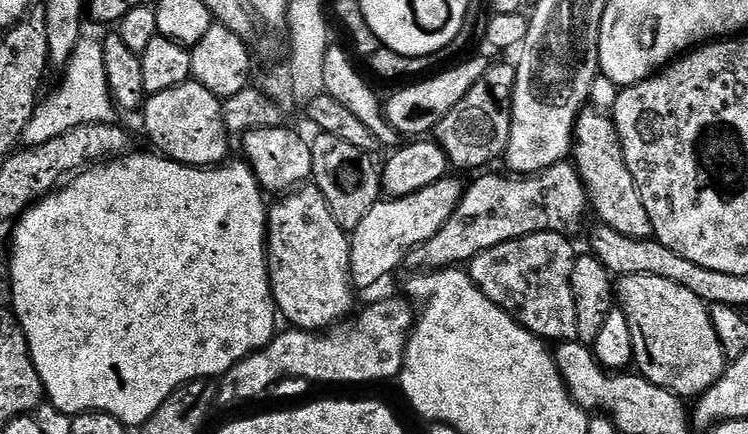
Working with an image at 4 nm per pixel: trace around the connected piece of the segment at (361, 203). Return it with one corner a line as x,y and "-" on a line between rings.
320,132
317,137
317,140
311,141
314,187
326,198
338,226
350,234
382,199
381,169
372,161
373,157
369,153
352,146
345,139
324,132

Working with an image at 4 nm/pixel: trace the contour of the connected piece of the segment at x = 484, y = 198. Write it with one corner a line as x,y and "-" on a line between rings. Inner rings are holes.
575,163
556,164
545,172
537,172
535,176
484,175
488,174
477,175
480,177
465,187
464,196
458,202
450,222
446,222
434,238
422,242
422,246
408,255
407,267
425,273
455,269
467,265
475,256
494,246
502,246
502,242
539,232
572,234
576,224
582,223
584,215
590,212
588,191
577,177

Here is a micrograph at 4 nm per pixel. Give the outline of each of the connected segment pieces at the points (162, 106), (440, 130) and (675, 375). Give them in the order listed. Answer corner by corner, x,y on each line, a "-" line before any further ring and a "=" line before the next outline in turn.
187,82
149,95
144,101
143,116
144,128
152,139
151,147
169,160
176,160
190,168
210,168
229,159
230,133
224,124
222,100
210,94
206,86
=
496,62
489,67
488,73
477,82
474,90
470,90
470,94
466,94
466,98
462,98
462,102
458,102
458,106
454,106
454,110
450,110
450,114
446,114
436,128
435,143
448,155
453,169
487,169
484,167
491,160
499,161
508,149
516,66
512,62
500,63
504,62
=
634,274
619,277
615,281
614,300
629,320
635,367
640,367
637,368
639,375
654,382
654,386
670,390
681,398
699,398
706,390
710,390
710,386
714,386
714,382
718,382
718,378
722,378
726,367
722,342
712,325
709,305
698,298
698,294
686,290
686,286
678,286
678,282
670,282
670,278

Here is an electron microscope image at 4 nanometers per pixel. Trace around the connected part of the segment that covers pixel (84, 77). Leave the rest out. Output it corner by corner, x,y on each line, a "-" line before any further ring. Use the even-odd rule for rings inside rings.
81,38
74,50
74,54
70,57
68,63
64,65
62,75
64,77
61,78
60,85
53,90
52,96
46,97
47,95
45,95
37,103
34,114
26,126
22,140
28,148
42,146
46,142
50,142
54,138
58,138
62,134
74,130
78,126
111,124
117,119
118,109
112,102
112,91
106,82
106,62
102,58
102,43
99,39
88,40
88,38

